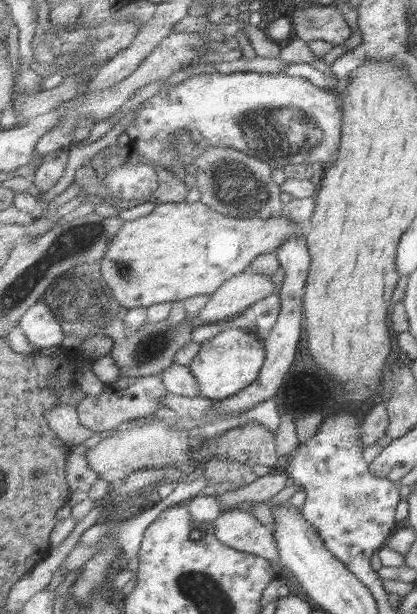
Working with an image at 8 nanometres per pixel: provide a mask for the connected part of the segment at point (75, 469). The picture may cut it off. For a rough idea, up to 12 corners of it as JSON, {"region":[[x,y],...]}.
{"region":[[69,447],[65,473],[71,487],[66,505],[89,499],[101,475],[86,457],[90,447]]}

